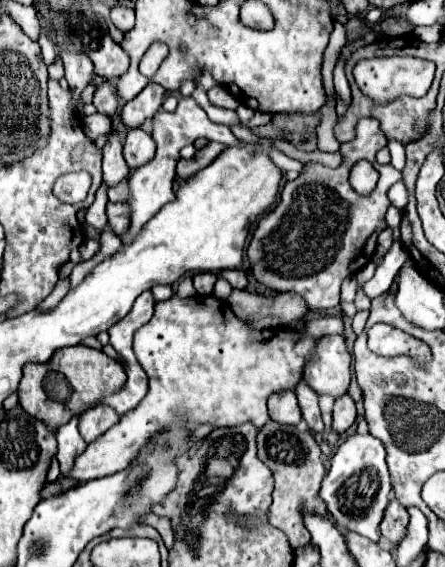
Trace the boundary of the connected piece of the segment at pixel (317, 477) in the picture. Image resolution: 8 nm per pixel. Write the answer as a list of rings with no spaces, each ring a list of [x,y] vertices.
[[[270,420],[266,426],[258,432],[258,458],[272,470],[274,474],[274,492],[272,492],[272,504],[266,512],[268,522],[282,530],[290,542],[290,546],[296,550],[310,542],[310,532],[302,524],[300,506],[306,504],[316,514],[328,514],[326,504],[322,502],[318,490],[322,486],[322,478],[326,476],[324,464],[320,460],[320,446],[316,444],[314,436],[310,432],[298,432],[292,426],[284,426],[280,422]]]

